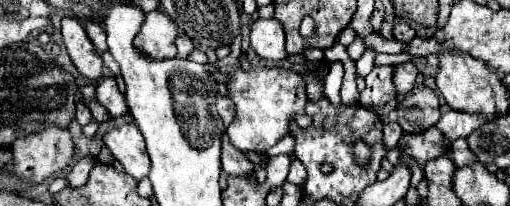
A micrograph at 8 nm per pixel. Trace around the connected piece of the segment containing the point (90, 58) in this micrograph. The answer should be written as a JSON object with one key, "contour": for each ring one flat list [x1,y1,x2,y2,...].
{"contour":[[62,18,62,38,78,72,92,82,98,82,102,78,104,62,90,42,84,26,76,18]]}

